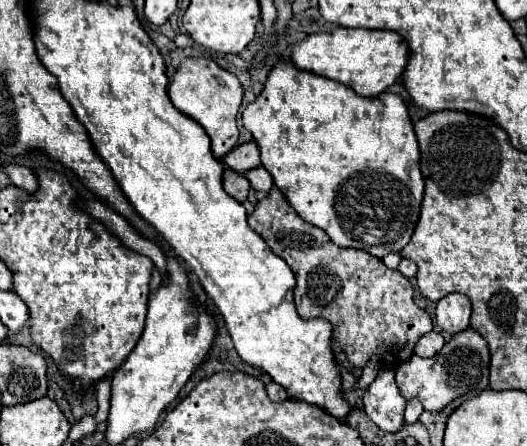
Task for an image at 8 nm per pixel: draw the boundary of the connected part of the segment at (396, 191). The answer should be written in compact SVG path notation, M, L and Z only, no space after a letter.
M281 57L277 61L277 65L271 69L269 79L265 81L265 87L261 91L261 95L249 103L243 109L243 127L253 135L259 151L261 151L261 163L263 167L271 173L275 185L285 193L285 197L289 199L289 203L293 205L293 209L311 225L321 227L323 231L327 231L327 235L331 237L331 241L335 241L341 247L355 247L355 249L363 249L375 257L383 257L387 253L399 253L411 239L411 233L415 229L415 223L419 219L419 207L421 207L421 199L423 199L423 177L421 177L421 169L419 169L419 147L417 147L417 139L415 139L415 131L413 131L413 123L409 119L409 111L407 105L403 101L401 95L395 93L381 93L377 97L363 97L357 95L355 91L351 91L347 85L343 83L335 83L331 79L323 79L311 71L299 71L293 61L289 57Z

